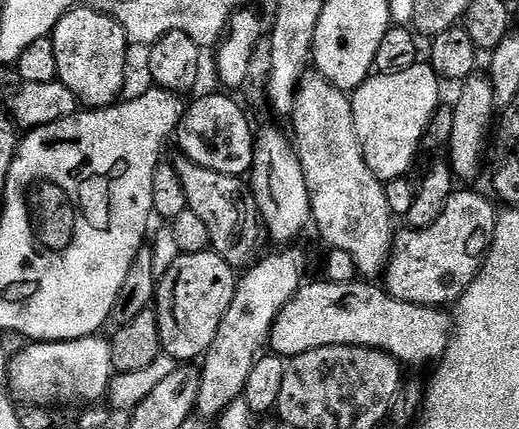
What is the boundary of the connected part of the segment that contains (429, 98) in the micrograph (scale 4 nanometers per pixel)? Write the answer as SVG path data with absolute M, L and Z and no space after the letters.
M429 62L414 63L400 70L371 74L366 82L354 88L350 99L356 137L364 153L364 161L368 161L368 169L383 181L407 174L405 171L414 159L414 150L422 139L422 130L438 107L440 76Z

